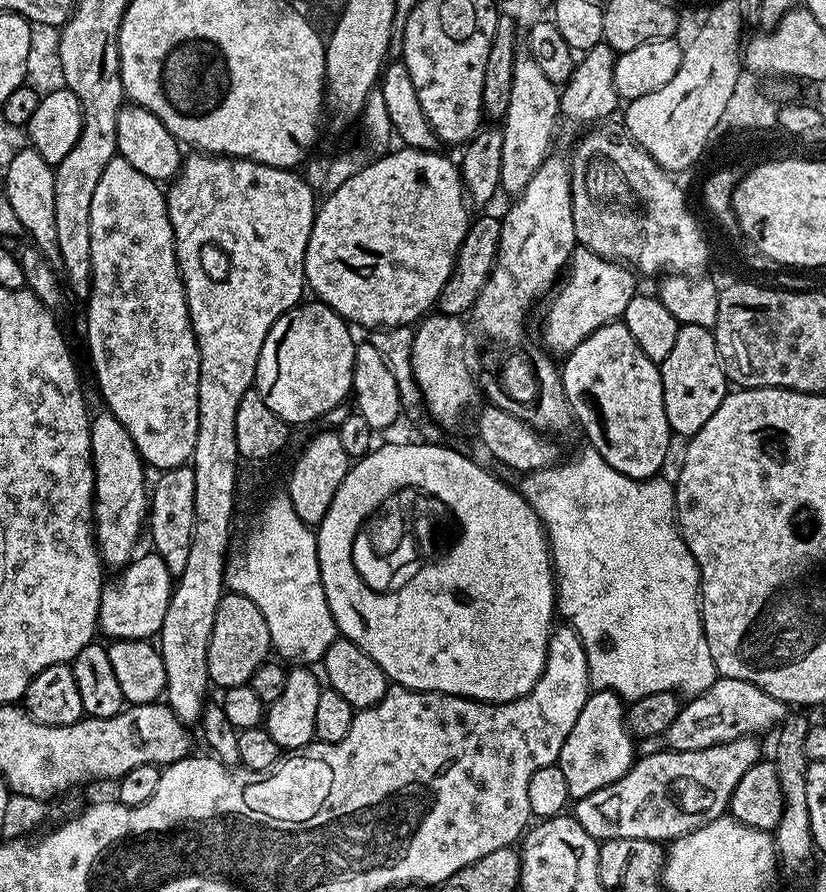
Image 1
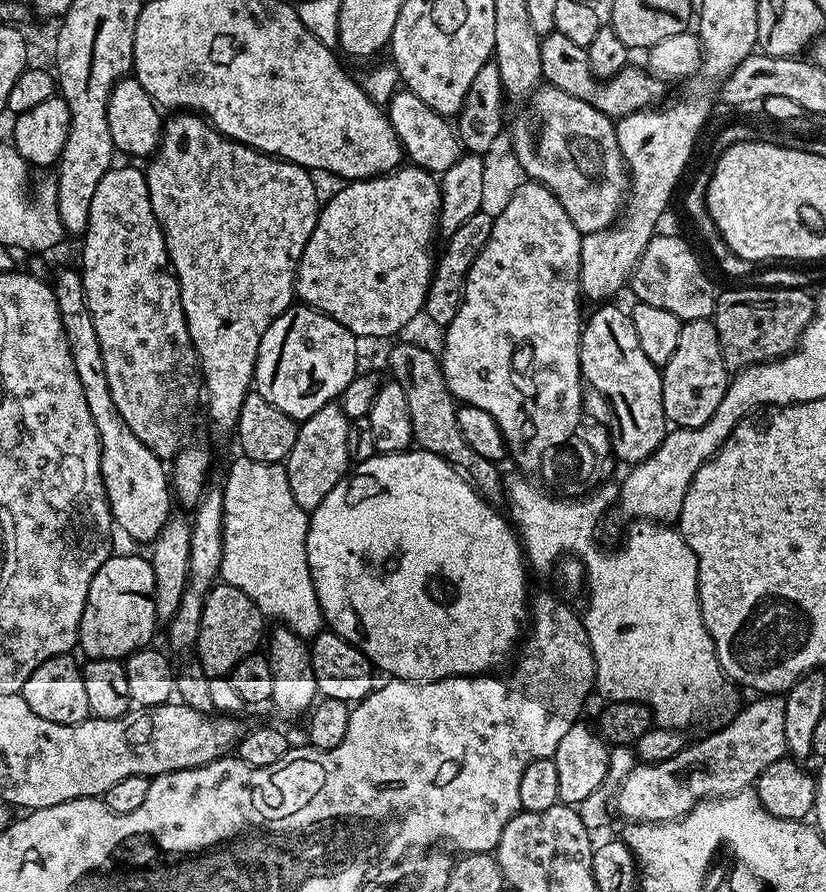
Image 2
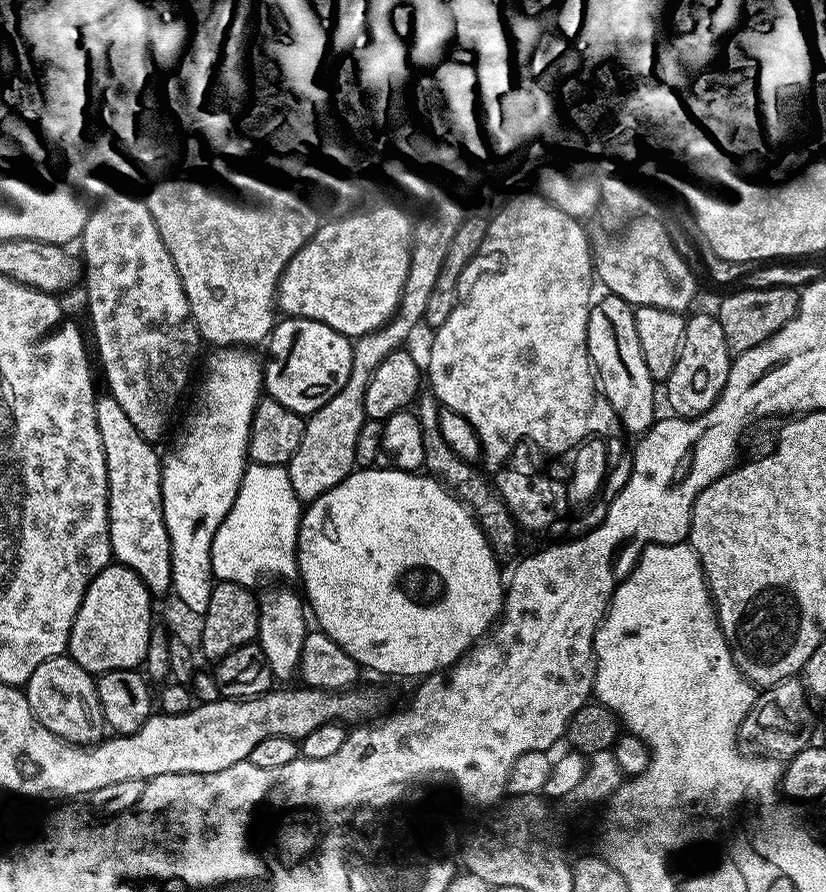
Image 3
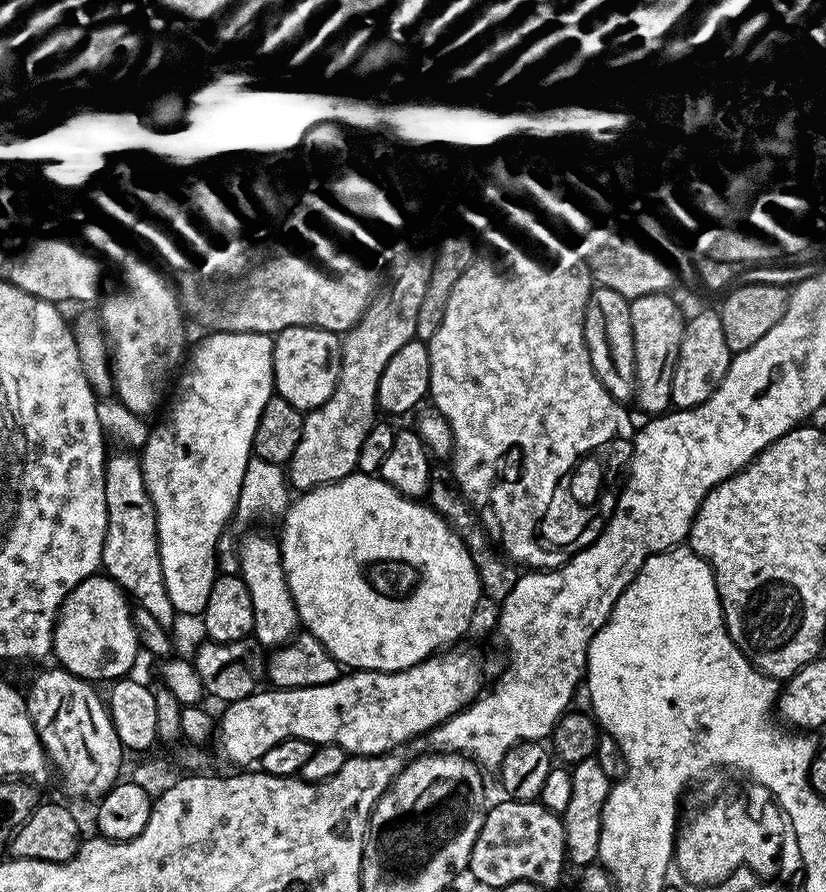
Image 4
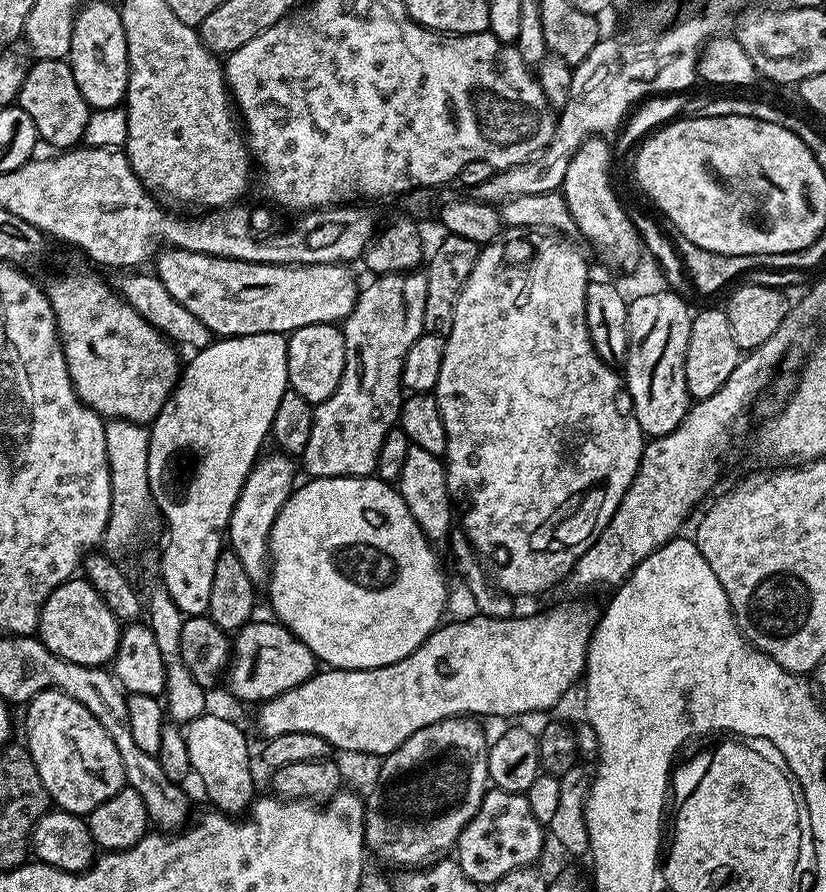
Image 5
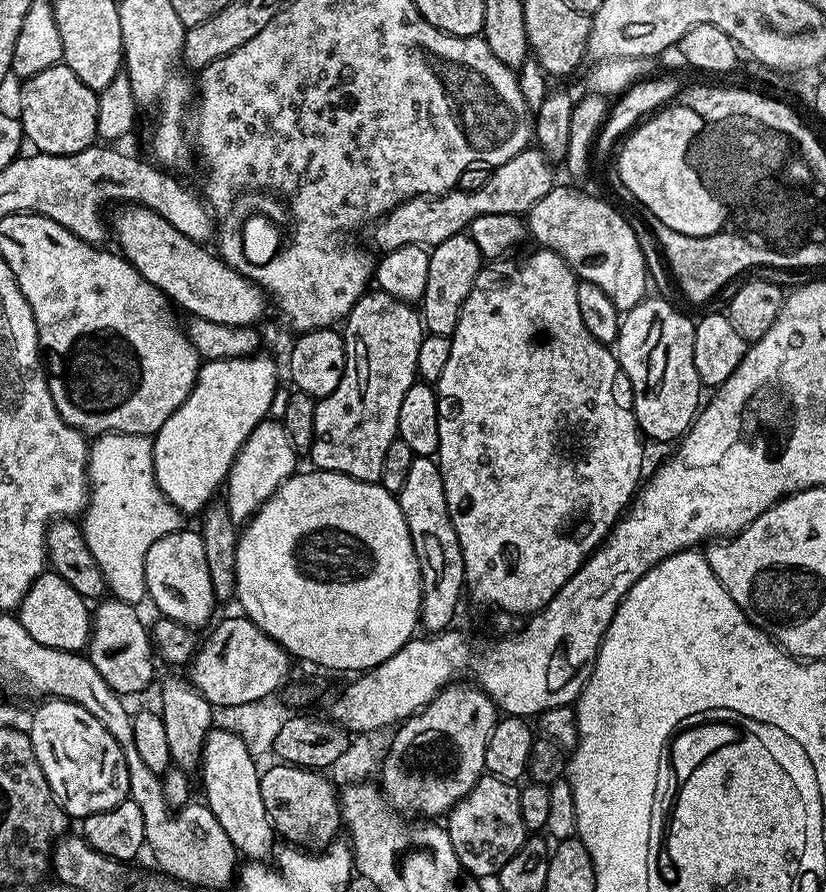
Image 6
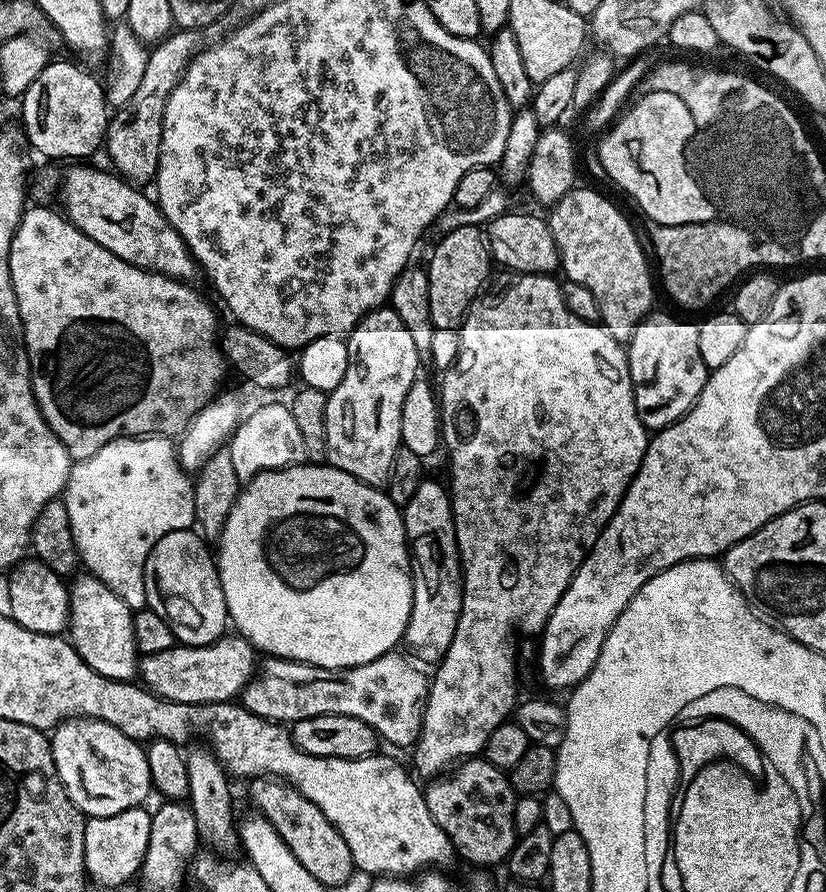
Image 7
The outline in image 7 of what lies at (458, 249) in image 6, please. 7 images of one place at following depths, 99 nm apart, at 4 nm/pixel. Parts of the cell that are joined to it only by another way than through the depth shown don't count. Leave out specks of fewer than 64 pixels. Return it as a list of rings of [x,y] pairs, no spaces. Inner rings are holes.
[[[475,224],[458,226],[439,238],[441,240],[426,263],[430,282],[430,318],[433,328],[459,329],[473,300],[481,295],[480,287],[488,276],[490,253],[485,233]]]

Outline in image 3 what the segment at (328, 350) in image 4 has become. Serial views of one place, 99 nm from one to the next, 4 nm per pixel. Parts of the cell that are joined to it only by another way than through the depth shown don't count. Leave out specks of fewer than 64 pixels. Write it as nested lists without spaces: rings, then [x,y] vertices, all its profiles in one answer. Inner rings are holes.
[[[294,316],[281,321],[276,329],[271,329],[266,344],[268,360],[266,356],[262,364],[264,388],[271,399],[307,418],[346,386],[346,378],[350,378],[353,341],[310,318]]]

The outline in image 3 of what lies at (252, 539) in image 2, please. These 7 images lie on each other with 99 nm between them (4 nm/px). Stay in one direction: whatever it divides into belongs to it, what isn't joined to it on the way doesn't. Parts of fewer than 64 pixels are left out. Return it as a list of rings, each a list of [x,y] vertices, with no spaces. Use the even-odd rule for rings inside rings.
[[[249,463],[242,474],[234,504],[218,526],[210,546],[210,566],[217,581],[255,589],[265,582],[292,582],[298,576],[296,547],[302,502],[290,486],[285,465]]]

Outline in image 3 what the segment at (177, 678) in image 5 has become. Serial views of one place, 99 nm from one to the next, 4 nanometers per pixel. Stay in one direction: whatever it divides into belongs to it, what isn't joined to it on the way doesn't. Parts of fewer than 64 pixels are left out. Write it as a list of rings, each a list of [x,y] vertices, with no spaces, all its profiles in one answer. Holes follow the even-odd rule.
[[[106,392],[97,397],[95,422],[98,424],[98,434],[102,438],[102,450],[108,471],[108,537],[115,563],[125,564],[130,570],[134,570],[134,574],[142,578],[153,597],[163,597],[172,586],[172,551],[162,506],[161,453],[156,453],[149,440],[138,434],[138,430],[131,425],[130,418],[126,417],[122,406],[118,405],[111,393]]]

